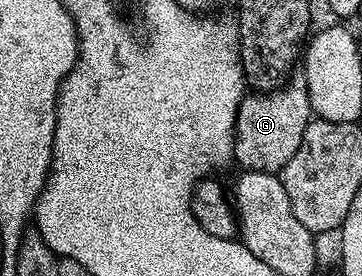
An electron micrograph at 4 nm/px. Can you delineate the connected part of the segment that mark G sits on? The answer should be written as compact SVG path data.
M302 77L292 78L275 91L248 94L239 107L235 122L234 162L239 162L243 171L270 175L282 172L293 153L301 149L301 137L305 137L305 129L312 118L307 81Z

